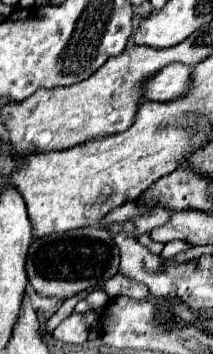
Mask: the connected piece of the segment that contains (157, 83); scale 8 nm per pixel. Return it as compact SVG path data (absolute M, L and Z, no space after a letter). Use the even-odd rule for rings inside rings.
M169 64L161 68L155 76L147 78L143 84L143 100L157 100L157 102L169 102L173 98L179 98L191 82L189 66L185 64Z

